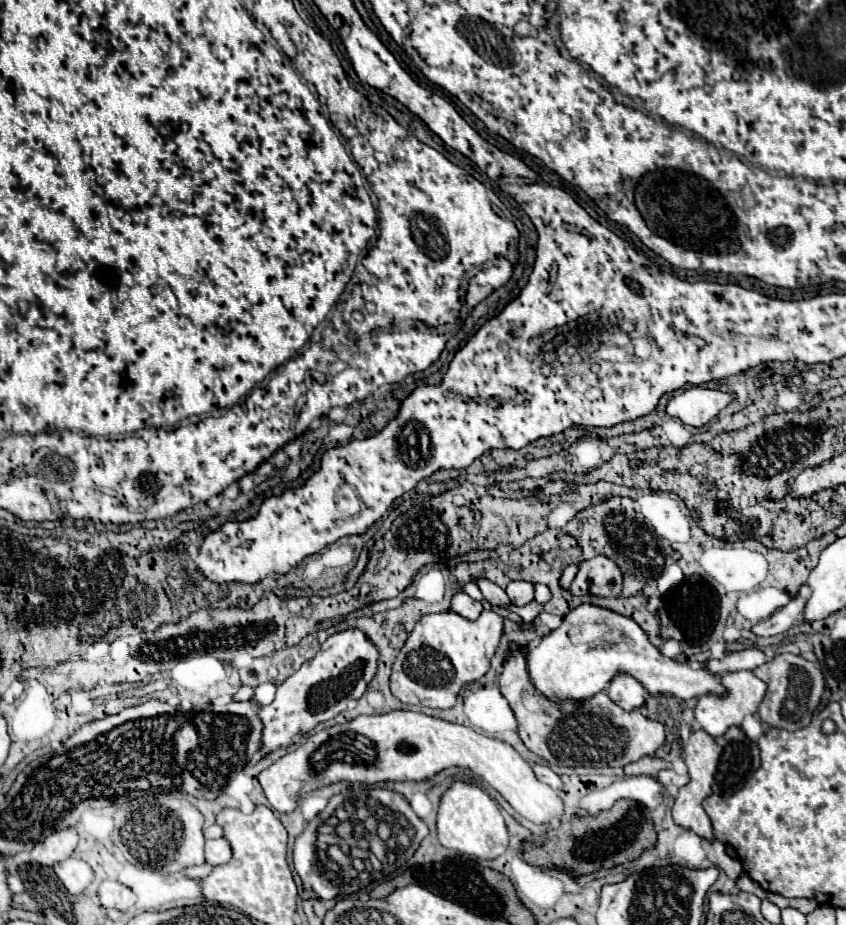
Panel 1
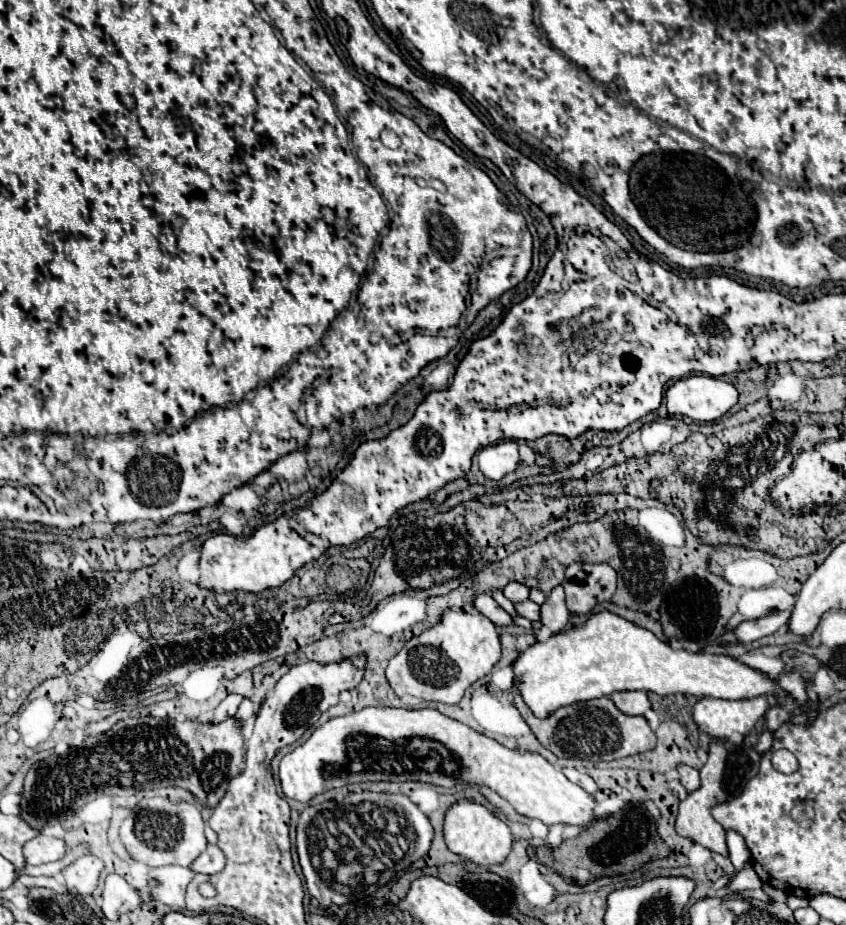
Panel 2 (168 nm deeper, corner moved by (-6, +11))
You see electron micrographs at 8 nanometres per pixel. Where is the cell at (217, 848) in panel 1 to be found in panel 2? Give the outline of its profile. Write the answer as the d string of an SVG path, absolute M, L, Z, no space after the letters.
M208 844L208 848L192 862L190 868L200 874L216 874L224 868L224 852L220 852L216 844Z

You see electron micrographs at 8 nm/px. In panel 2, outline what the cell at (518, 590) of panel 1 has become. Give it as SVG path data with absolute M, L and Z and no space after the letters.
M510 582L506 588L504 588L504 596L510 600L510 602L524 602L528 600L530 596L530 588L522 582Z

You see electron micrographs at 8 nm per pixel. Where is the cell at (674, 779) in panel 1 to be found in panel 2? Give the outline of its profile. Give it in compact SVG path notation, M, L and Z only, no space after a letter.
M682 764L682 766L678 766L678 772L680 772L680 782L688 792L694 792L700 786L700 774L696 768Z

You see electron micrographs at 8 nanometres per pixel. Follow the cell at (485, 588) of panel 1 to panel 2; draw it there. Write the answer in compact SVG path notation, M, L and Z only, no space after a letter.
M526 600L524 604L514 604L514 608L518 610L518 614L522 614L528 620L538 620L540 616L540 606L534 604L532 600Z

